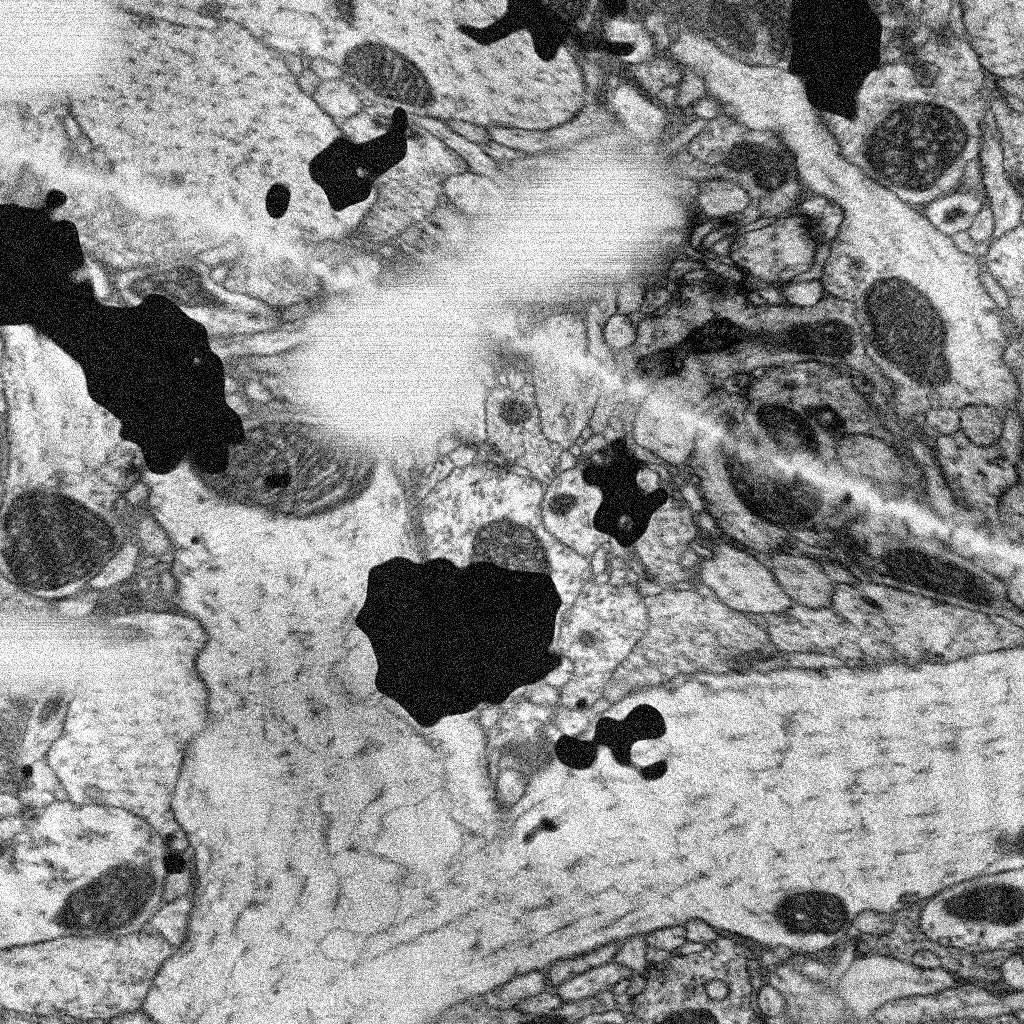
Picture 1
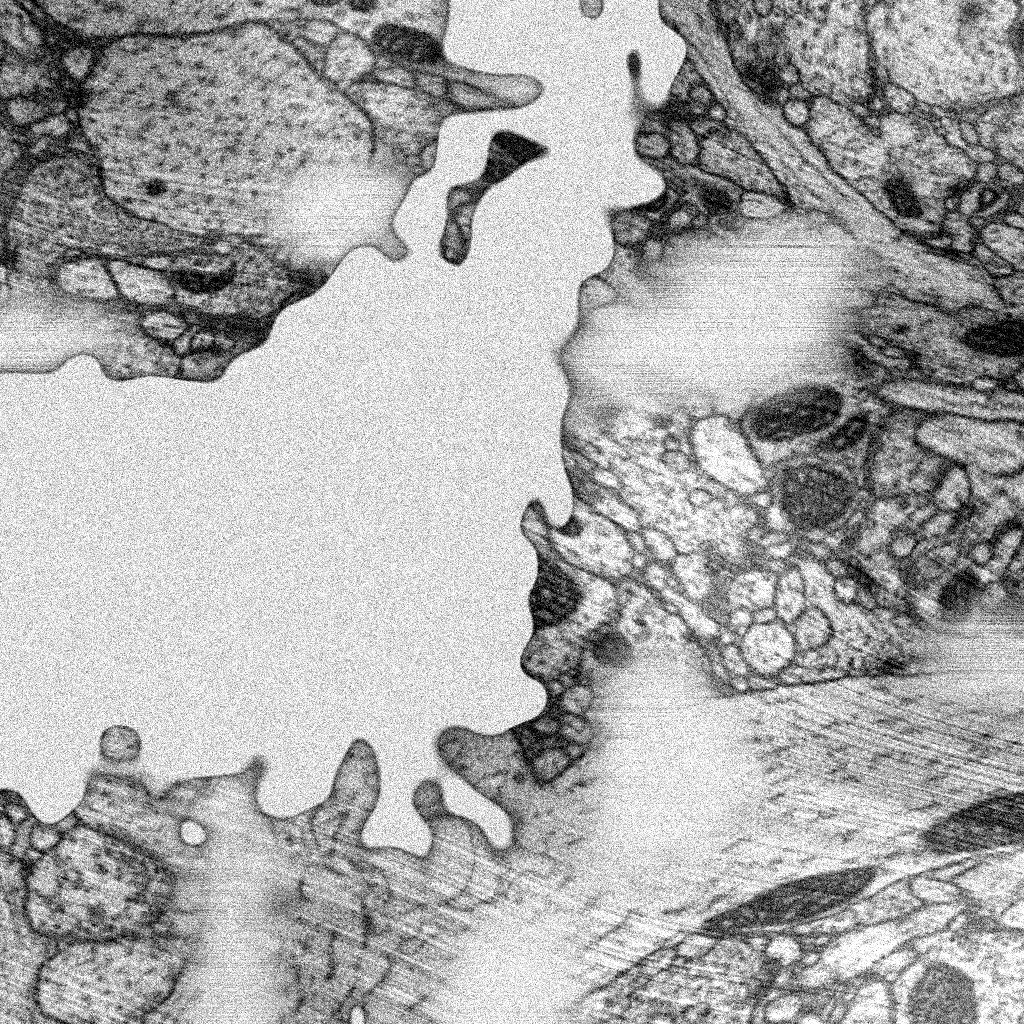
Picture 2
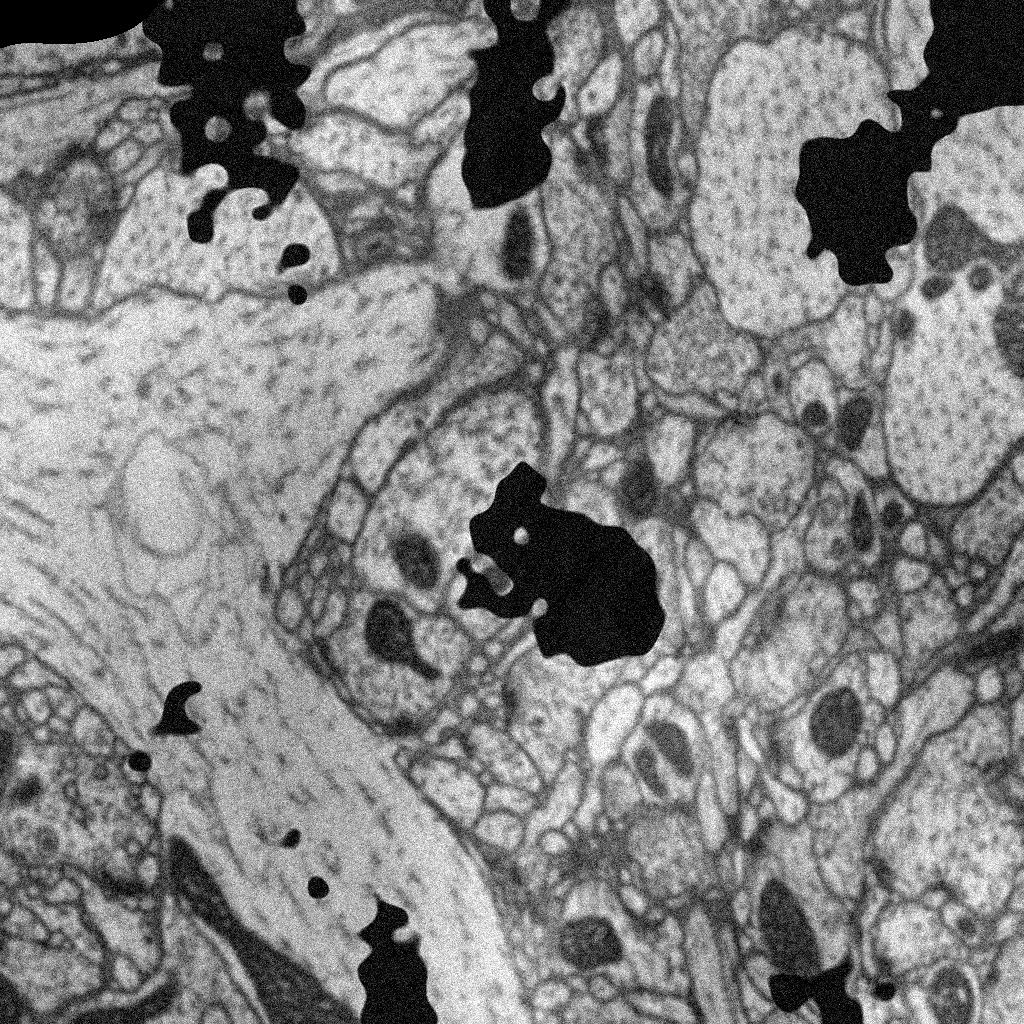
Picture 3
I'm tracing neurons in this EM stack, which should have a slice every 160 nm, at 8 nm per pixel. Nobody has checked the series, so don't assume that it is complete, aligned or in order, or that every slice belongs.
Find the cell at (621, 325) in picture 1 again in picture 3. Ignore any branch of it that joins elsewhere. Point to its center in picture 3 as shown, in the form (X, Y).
(723, 595)

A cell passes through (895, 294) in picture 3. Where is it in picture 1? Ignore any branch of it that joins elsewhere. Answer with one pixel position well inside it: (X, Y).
(339, 99)

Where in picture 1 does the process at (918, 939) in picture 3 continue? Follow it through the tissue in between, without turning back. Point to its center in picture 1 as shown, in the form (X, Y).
(1007, 256)

